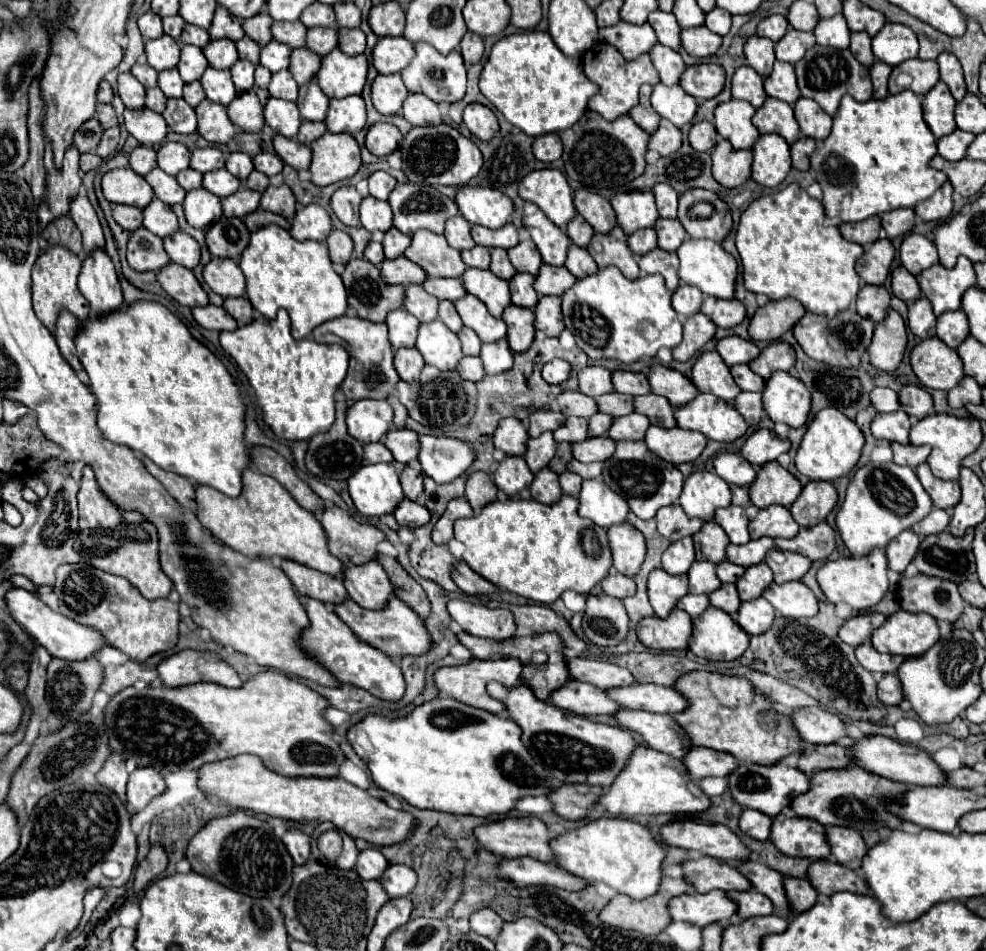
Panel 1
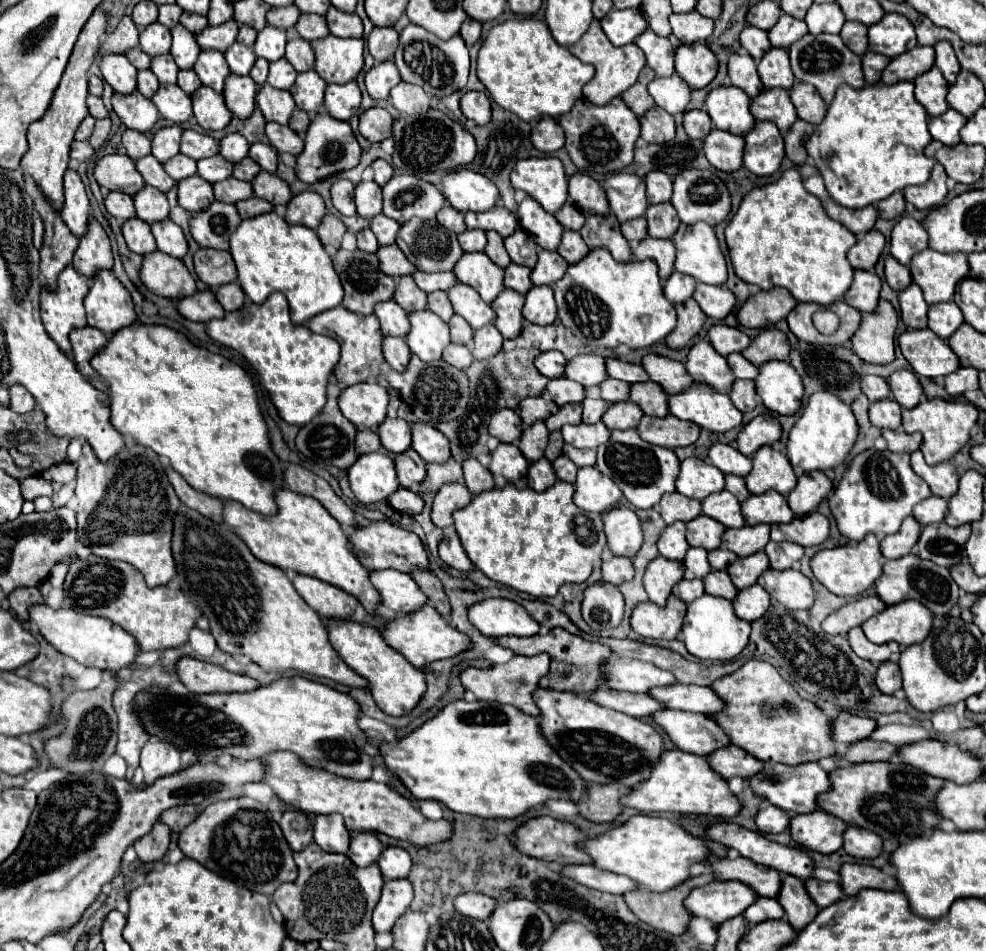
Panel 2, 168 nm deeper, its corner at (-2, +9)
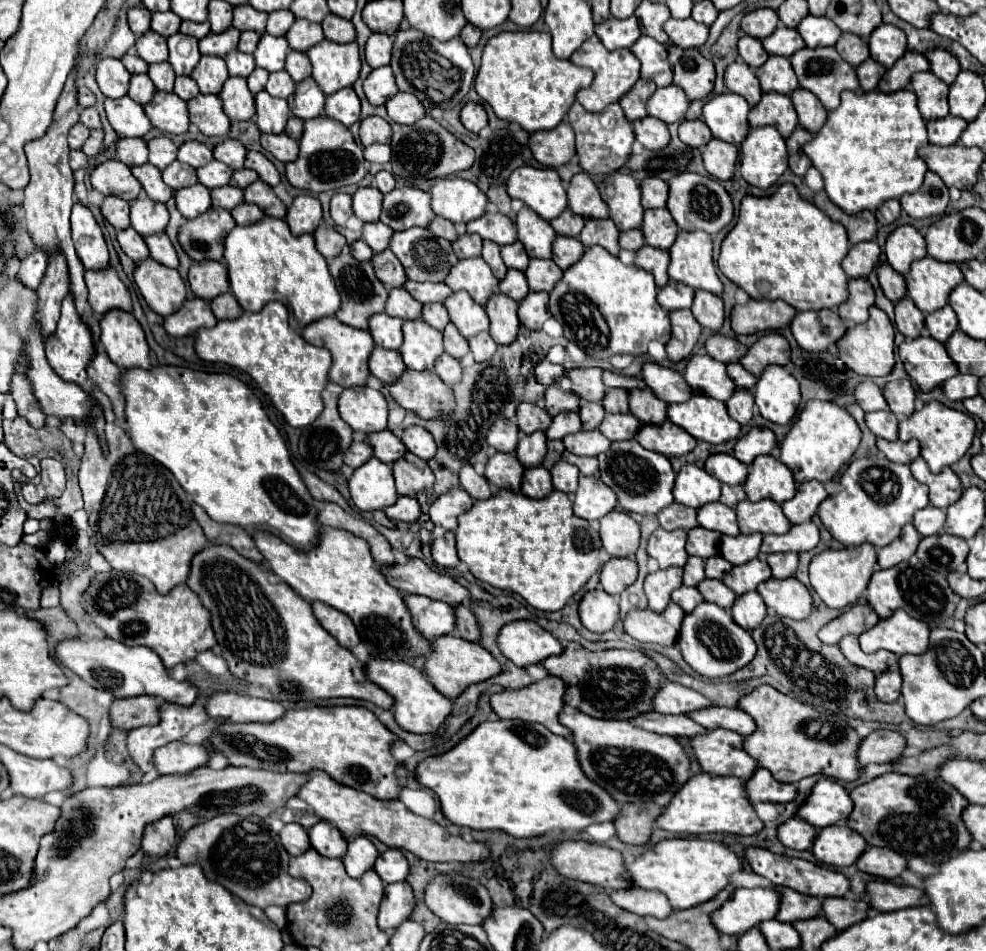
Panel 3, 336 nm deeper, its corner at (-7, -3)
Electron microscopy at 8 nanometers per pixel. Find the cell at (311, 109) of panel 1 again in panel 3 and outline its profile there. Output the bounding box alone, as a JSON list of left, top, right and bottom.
[290,78,326,120]

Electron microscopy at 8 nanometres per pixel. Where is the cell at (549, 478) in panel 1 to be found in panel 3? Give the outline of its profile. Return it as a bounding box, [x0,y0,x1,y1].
[522,466,554,498]

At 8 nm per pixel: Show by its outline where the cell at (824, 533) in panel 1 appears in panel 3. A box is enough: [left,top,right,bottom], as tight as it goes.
[762,522,820,554]

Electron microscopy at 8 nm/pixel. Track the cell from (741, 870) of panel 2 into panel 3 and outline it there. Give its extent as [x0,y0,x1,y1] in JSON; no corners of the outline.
[776,886,822,922]

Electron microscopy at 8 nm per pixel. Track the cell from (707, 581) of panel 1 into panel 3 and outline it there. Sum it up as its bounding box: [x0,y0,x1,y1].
[684,556,706,586]

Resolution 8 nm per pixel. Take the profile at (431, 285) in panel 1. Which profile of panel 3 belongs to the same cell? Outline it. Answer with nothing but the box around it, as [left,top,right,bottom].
[404,280,450,304]

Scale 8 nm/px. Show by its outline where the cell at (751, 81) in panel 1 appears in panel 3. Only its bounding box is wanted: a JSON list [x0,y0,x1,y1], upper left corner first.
[724,58,762,106]

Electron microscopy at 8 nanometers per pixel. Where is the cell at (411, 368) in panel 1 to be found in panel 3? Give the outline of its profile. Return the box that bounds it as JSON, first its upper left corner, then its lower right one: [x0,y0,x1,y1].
[368,348,406,384]

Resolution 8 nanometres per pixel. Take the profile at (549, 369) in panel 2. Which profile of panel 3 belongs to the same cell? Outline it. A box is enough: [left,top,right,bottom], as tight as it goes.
[534,360,564,386]

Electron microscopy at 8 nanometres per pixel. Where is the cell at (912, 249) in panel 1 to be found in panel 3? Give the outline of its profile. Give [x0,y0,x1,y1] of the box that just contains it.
[886,226,926,274]

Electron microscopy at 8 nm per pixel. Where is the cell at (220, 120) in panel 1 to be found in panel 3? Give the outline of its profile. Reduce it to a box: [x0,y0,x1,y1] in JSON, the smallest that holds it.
[188,94,230,136]

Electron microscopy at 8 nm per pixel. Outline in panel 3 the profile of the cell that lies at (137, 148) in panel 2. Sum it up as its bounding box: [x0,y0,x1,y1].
[116,138,148,166]

